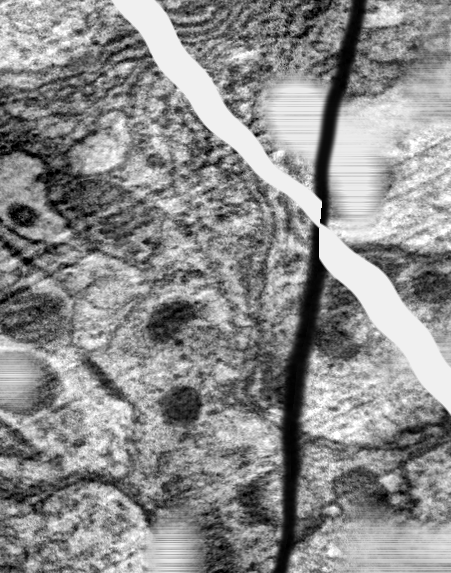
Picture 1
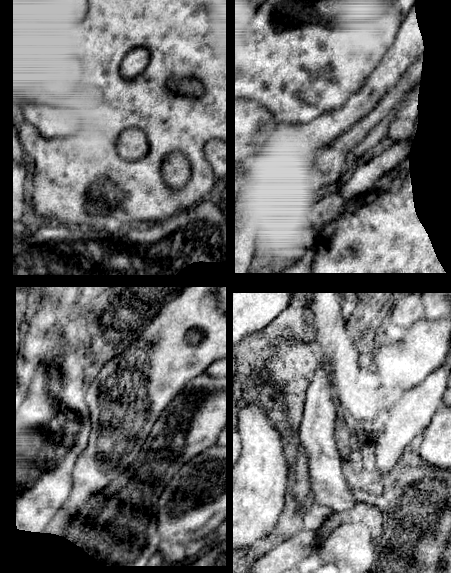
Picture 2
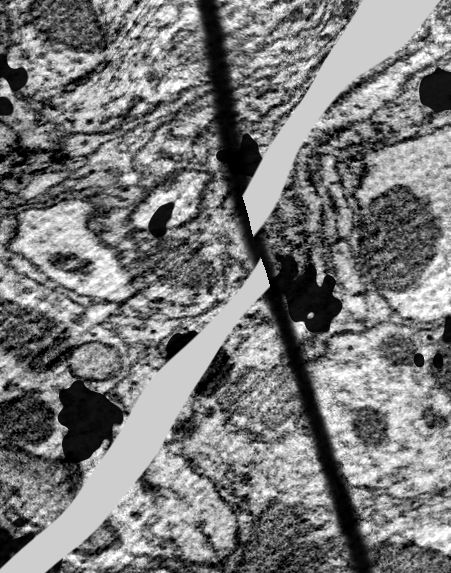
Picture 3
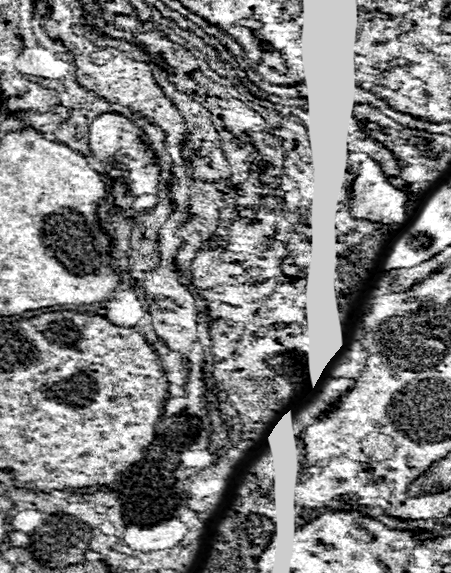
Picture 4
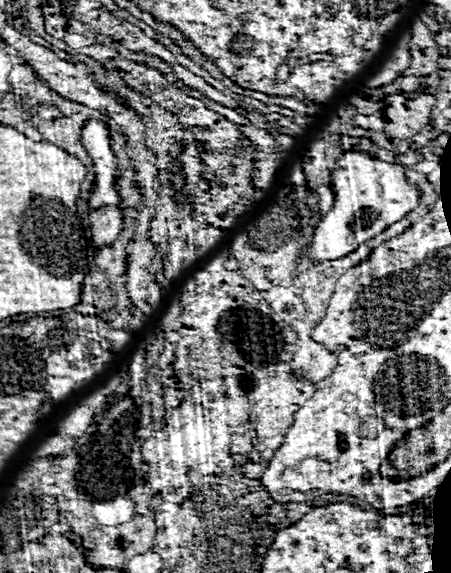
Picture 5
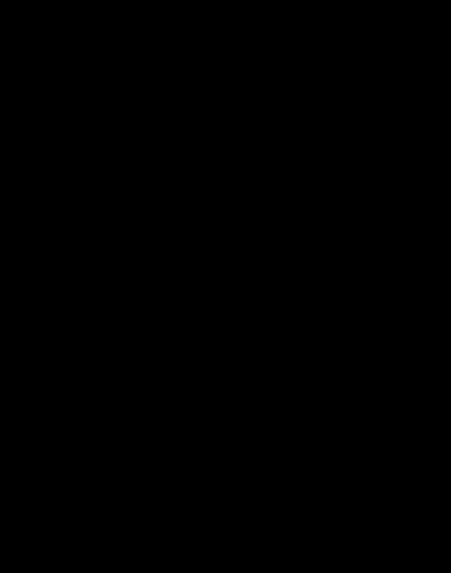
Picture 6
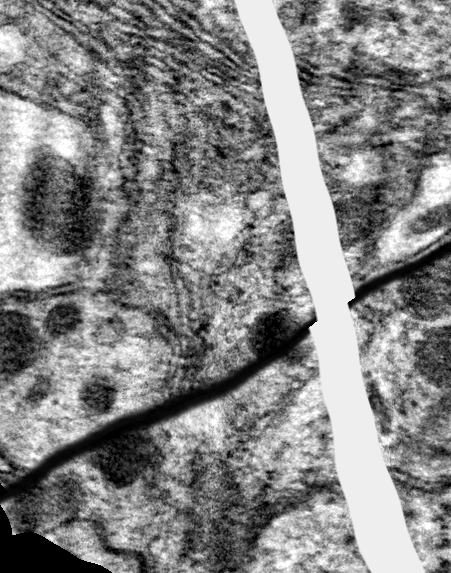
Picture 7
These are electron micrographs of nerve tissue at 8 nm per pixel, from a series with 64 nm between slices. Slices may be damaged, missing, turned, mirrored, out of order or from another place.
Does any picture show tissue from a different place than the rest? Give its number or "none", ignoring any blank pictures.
2

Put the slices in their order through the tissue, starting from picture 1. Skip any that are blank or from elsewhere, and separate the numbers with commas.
1, 4, 5, 7, 3

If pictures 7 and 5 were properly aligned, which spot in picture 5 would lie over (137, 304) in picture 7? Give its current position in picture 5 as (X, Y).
(122, 327)

